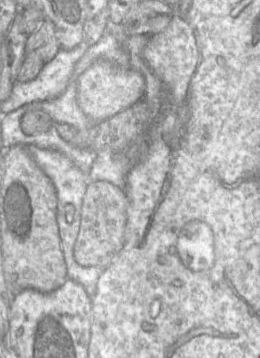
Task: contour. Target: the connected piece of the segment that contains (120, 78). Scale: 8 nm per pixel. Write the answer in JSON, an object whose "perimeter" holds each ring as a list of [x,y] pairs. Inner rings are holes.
{"perimeter":[[[98,60],[78,78],[77,101],[92,122],[100,123],[137,103],[143,97],[145,88],[145,79],[139,72],[108,60]]]}

